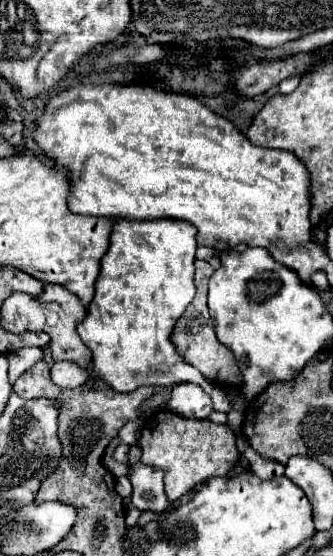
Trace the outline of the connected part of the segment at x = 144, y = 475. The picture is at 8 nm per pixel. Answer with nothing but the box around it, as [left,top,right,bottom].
[128,462,170,514]

